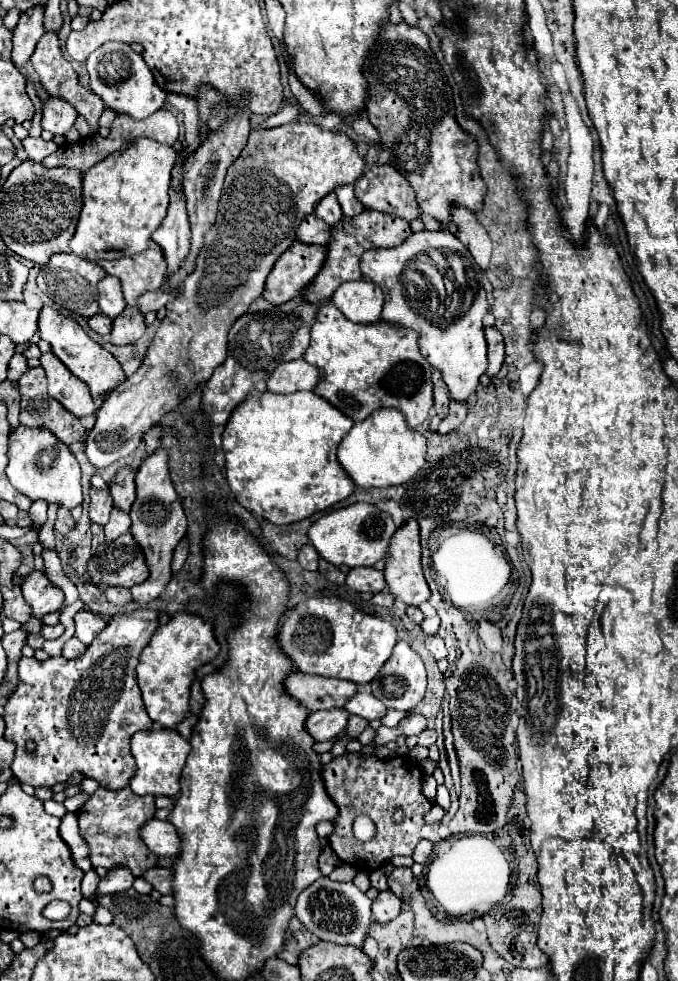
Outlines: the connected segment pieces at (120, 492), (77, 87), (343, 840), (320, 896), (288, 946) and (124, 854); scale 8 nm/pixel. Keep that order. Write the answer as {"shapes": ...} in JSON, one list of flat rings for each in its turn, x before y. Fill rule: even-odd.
{"shapes":[[[119,470,117,478,109,484,109,490,115,508,129,514,135,502,135,470]],[[45,32,45,34,43,34,43,38,39,40,39,44,37,44,37,48,35,48,33,56,31,56,31,62,33,62,35,72,37,72,39,78,41,78,43,88,45,88,51,96,61,96,61,98,69,100,69,102,77,108,77,112,87,118,89,126,91,126,93,130,99,130,99,118,101,118,101,112,103,112,105,104,103,104,103,100,101,100,99,96,95,96,93,92,89,92,89,90,85,90,85,88,81,86,79,76,75,74,75,70,71,68,71,64,69,64,69,62,63,58,63,54,61,54,61,46,59,46,59,40,57,40,57,34,55,34,55,32]],[[345,752,343,756,337,756,329,764,323,766,321,780,325,784,329,798,339,808,339,814,333,820,335,832,327,840,333,848,333,852,343,862,365,868,365,870,377,870,393,856,399,856,399,854,411,856,415,844,423,838,427,838,431,842,441,840,437,834,441,824,425,822,425,812,431,810,431,802,421,794,423,774,421,774,417,762,413,762,409,756,395,756,391,760,379,760,377,756],[397,808,403,812,401,822,393,820,393,810,397,810],[361,814,367,814,377,828,375,838,369,842,359,842,353,836,353,822]],[[323,876,299,894,295,916,321,940,361,946,371,922,371,900,353,882,331,882]],[[297,918,289,920,287,926,287,938,285,938,285,946,283,950,277,954,279,958,283,958,289,964,297,964,297,956,309,948,313,944,313,934,307,932,307,928,303,928,303,924]],[[129,786,121,790,99,788,89,798,89,802,79,810,79,828,91,850,91,864,95,868,125,866,133,872,133,876,143,876,149,868,155,868,159,862,159,856,147,850,139,834,143,824,155,818,155,810,157,810,155,796,137,796,131,792]]]}

